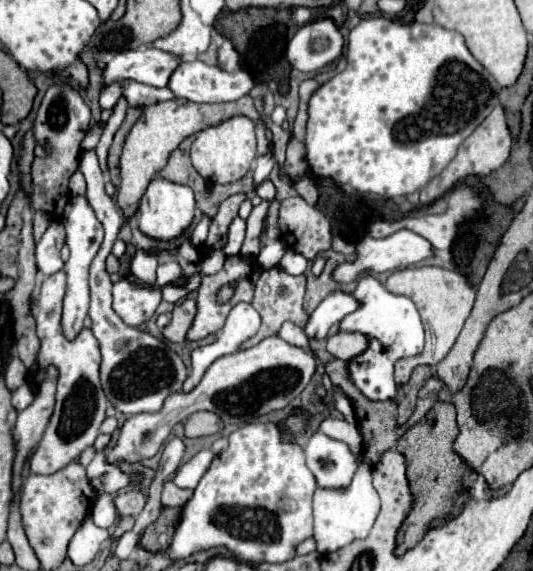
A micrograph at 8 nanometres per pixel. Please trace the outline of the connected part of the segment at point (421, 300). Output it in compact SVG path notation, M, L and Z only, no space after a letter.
M421 266L421 268L405 268L405 270L397 270L387 278L387 290L393 294L403 294L407 298L411 298L421 314L421 320L425 324L425 332L427 332L427 342L425 342L425 352L415 356L415 358L407 358L401 360L401 364L395 364L395 382L399 386L407 384L411 378L411 372L415 366L419 364L427 364L427 366L435 366L439 360L443 360L447 356L447 352L451 350L451 346L455 344L471 308L475 302L475 290L473 286L467 282L467 278L459 272L453 270L445 270L445 268L437 268L437 266Z

